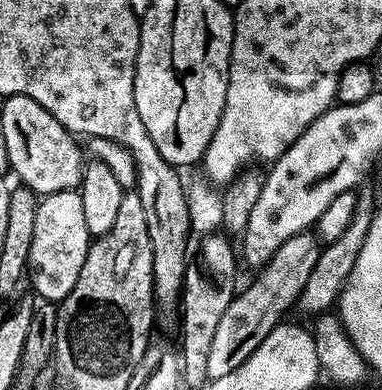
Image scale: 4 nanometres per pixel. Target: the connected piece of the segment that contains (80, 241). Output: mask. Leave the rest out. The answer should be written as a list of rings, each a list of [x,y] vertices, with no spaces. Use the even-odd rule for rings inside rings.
[[[78,189],[47,193],[39,200],[36,227],[32,230],[32,251],[28,266],[28,281],[34,284],[43,302],[60,303],[76,287],[80,267],[90,250],[92,238],[84,224],[84,203]]]

